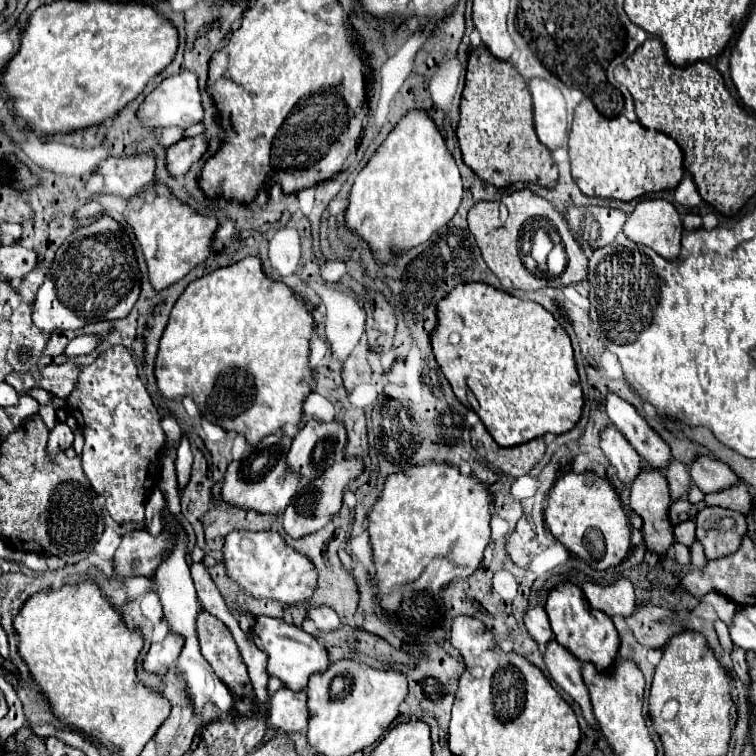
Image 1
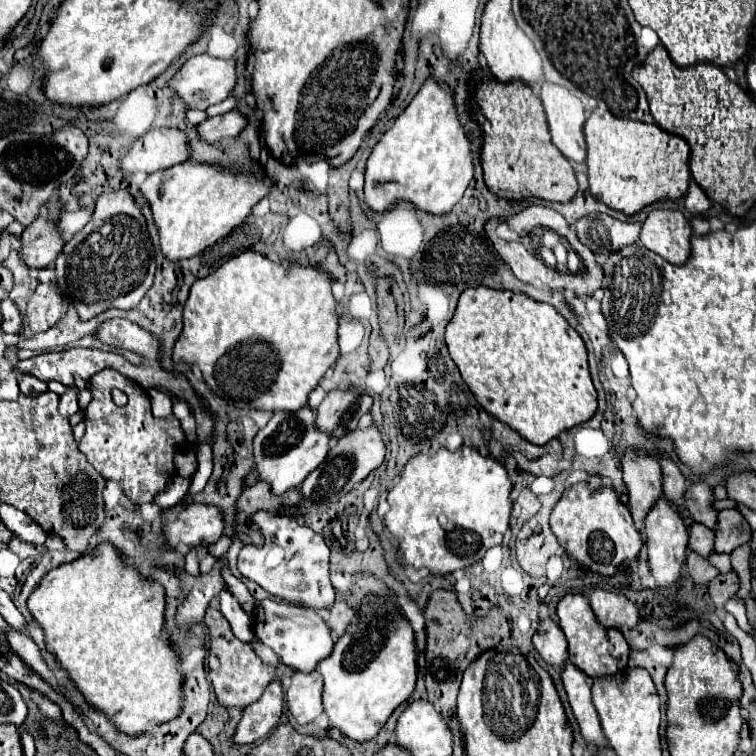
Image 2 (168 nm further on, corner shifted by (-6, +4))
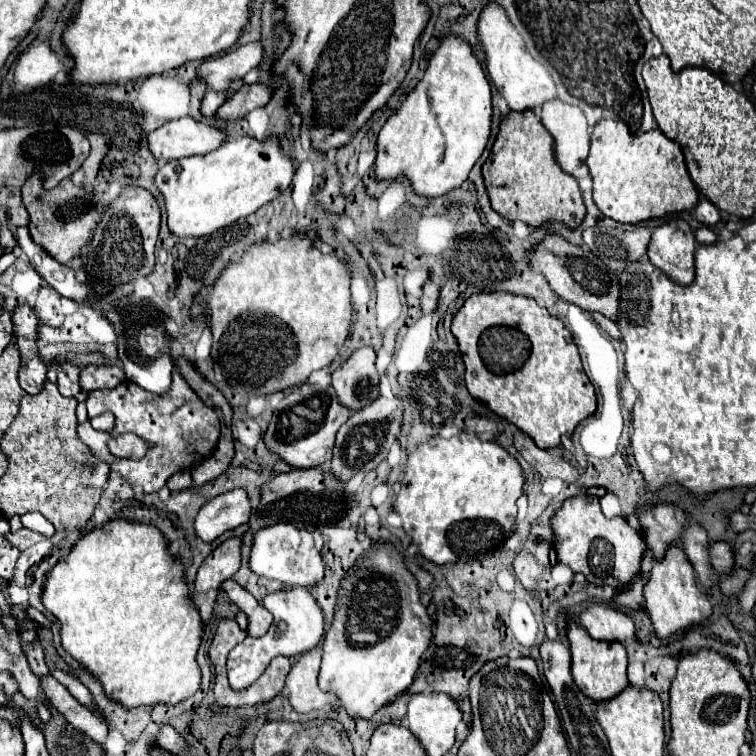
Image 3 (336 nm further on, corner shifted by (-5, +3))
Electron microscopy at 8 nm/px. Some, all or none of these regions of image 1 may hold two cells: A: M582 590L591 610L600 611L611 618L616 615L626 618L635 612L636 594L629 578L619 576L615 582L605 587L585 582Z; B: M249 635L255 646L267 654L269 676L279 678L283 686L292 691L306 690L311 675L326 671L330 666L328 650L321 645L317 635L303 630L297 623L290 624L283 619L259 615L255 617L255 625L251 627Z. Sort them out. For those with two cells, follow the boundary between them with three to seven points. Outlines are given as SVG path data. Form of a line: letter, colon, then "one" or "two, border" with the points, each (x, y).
A: one
B: one

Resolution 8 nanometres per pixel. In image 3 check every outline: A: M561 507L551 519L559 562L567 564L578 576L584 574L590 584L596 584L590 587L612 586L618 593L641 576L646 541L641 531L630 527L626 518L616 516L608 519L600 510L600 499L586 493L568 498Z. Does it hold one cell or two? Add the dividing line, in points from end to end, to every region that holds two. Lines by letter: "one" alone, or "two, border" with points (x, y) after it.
A: one

